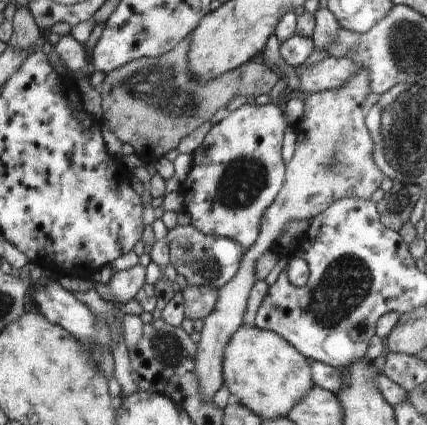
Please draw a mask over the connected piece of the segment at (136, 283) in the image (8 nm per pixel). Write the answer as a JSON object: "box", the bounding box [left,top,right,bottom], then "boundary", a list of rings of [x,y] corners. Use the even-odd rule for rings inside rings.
{"box":[106,264,145,303],"boundary":[[[137,264],[129,269],[113,271],[106,285],[118,303],[128,303],[137,297],[145,285],[145,267]]]}

